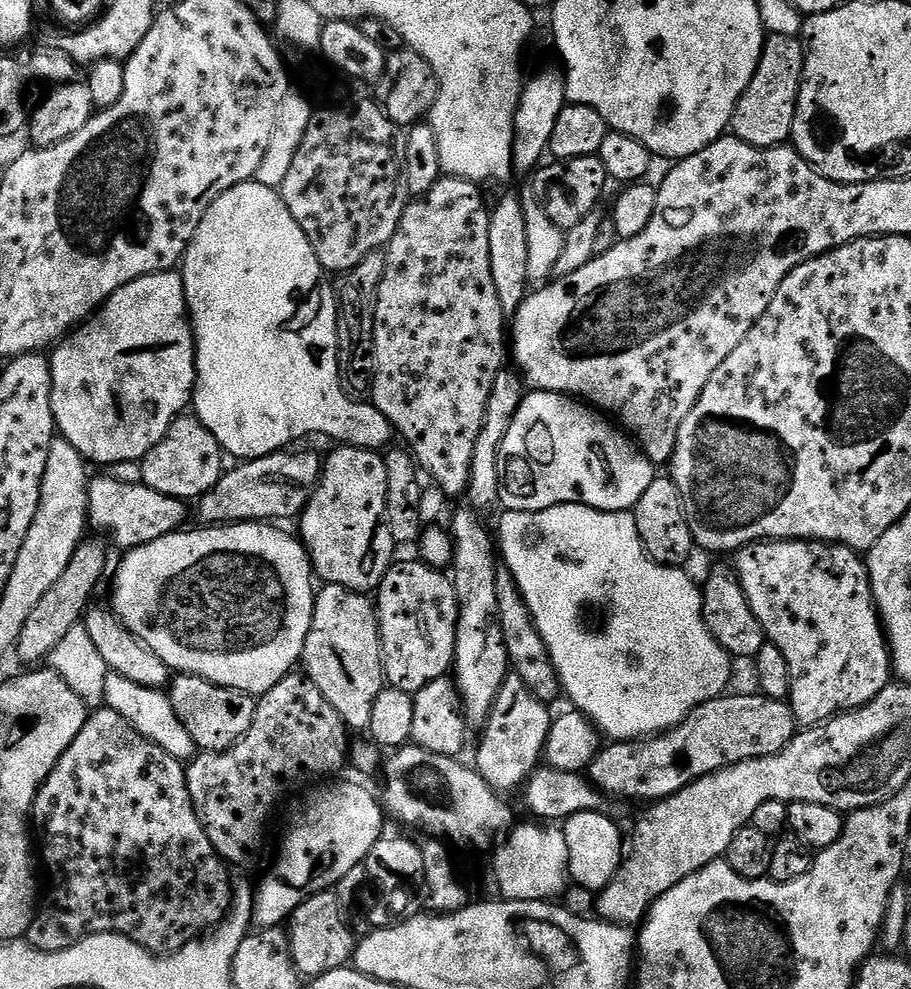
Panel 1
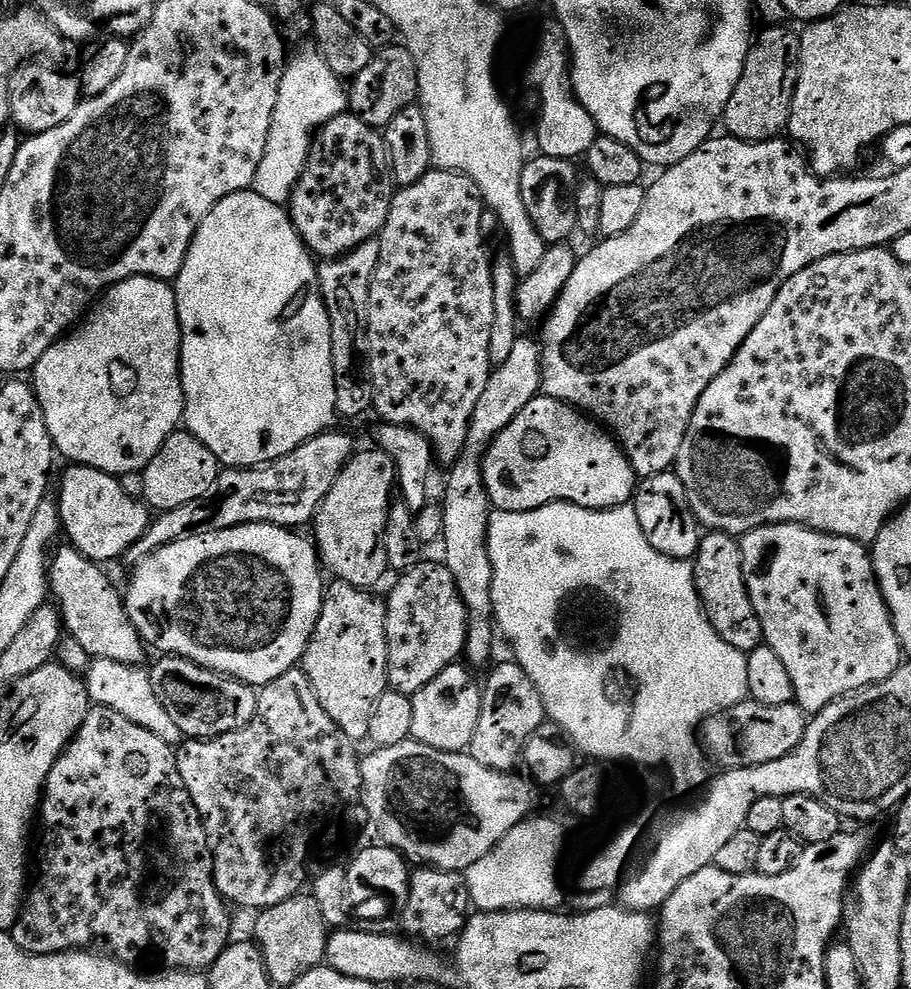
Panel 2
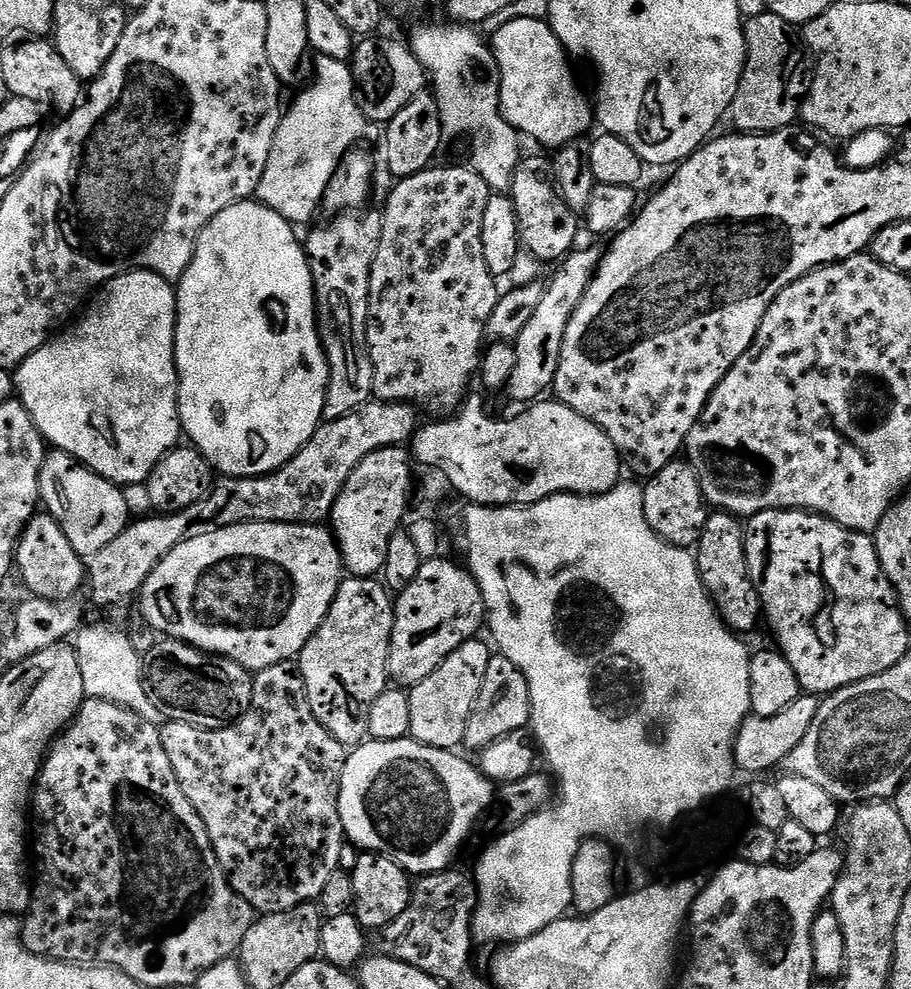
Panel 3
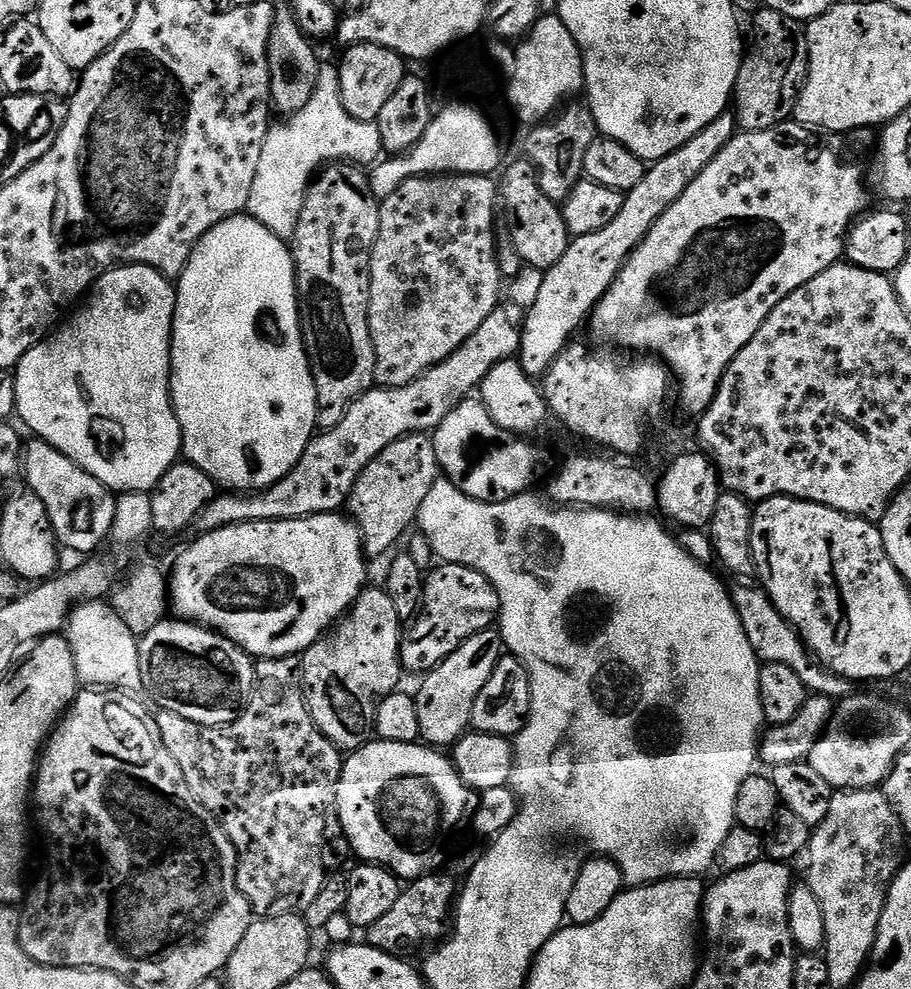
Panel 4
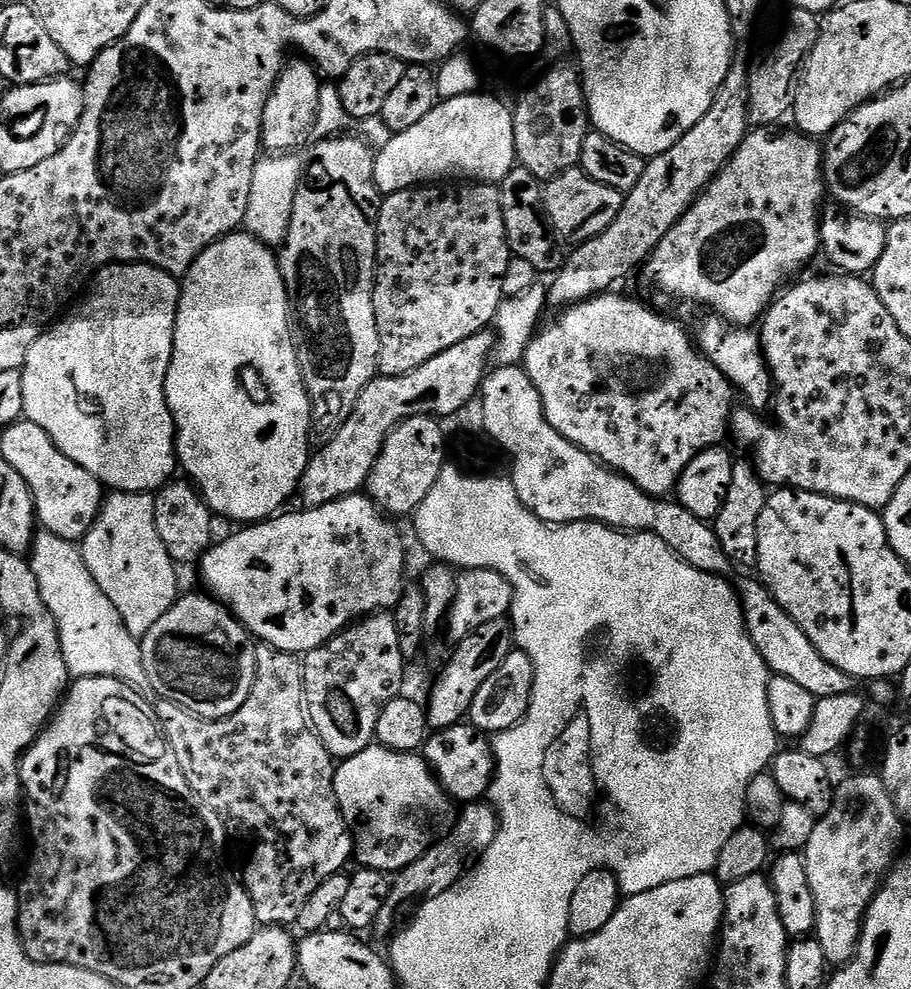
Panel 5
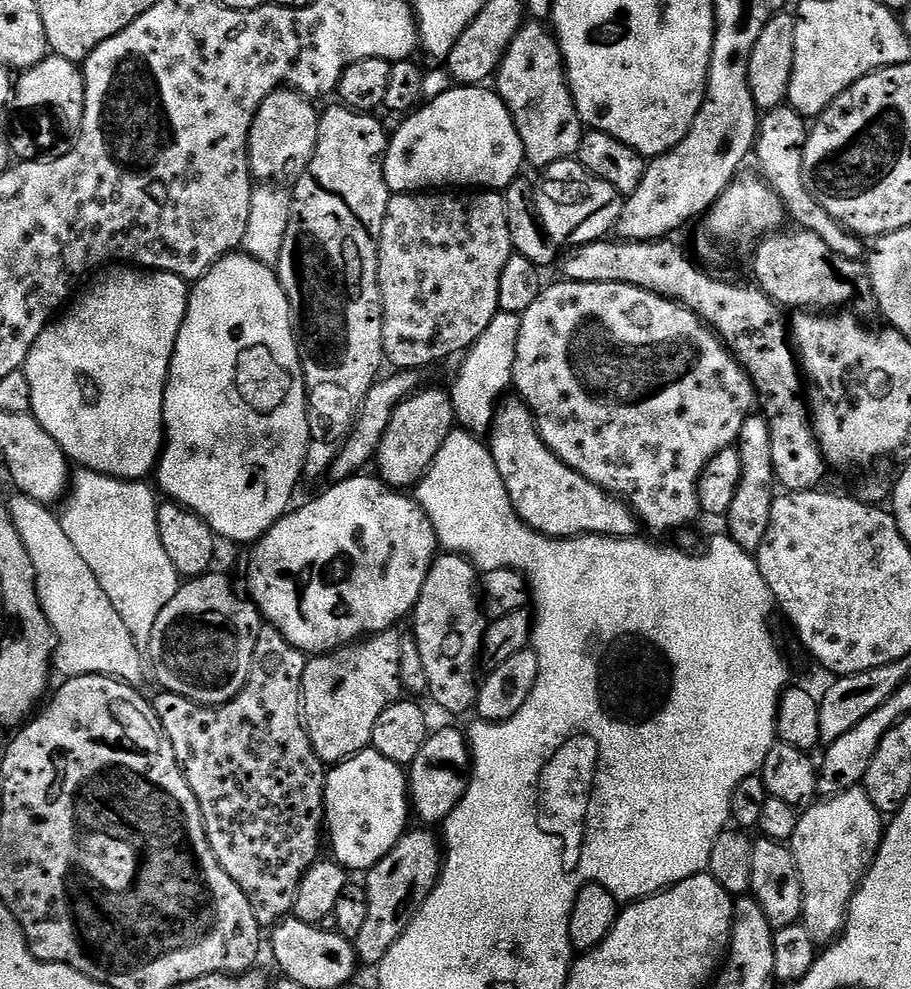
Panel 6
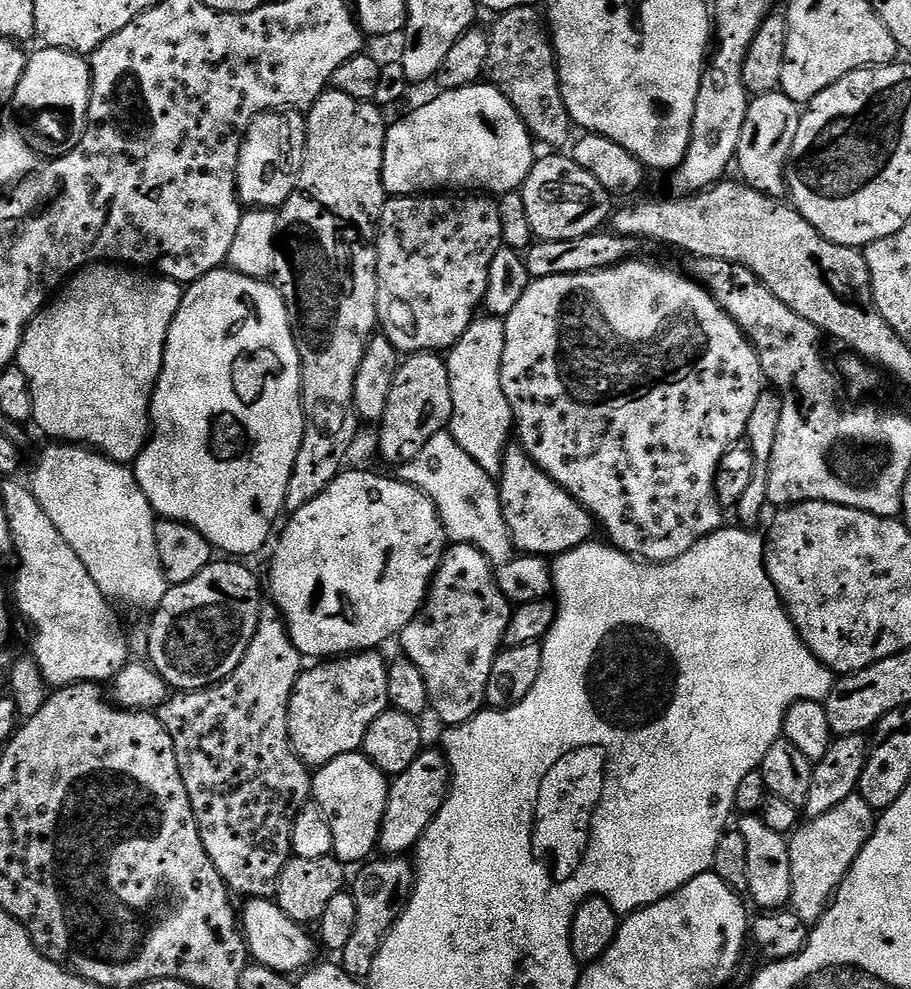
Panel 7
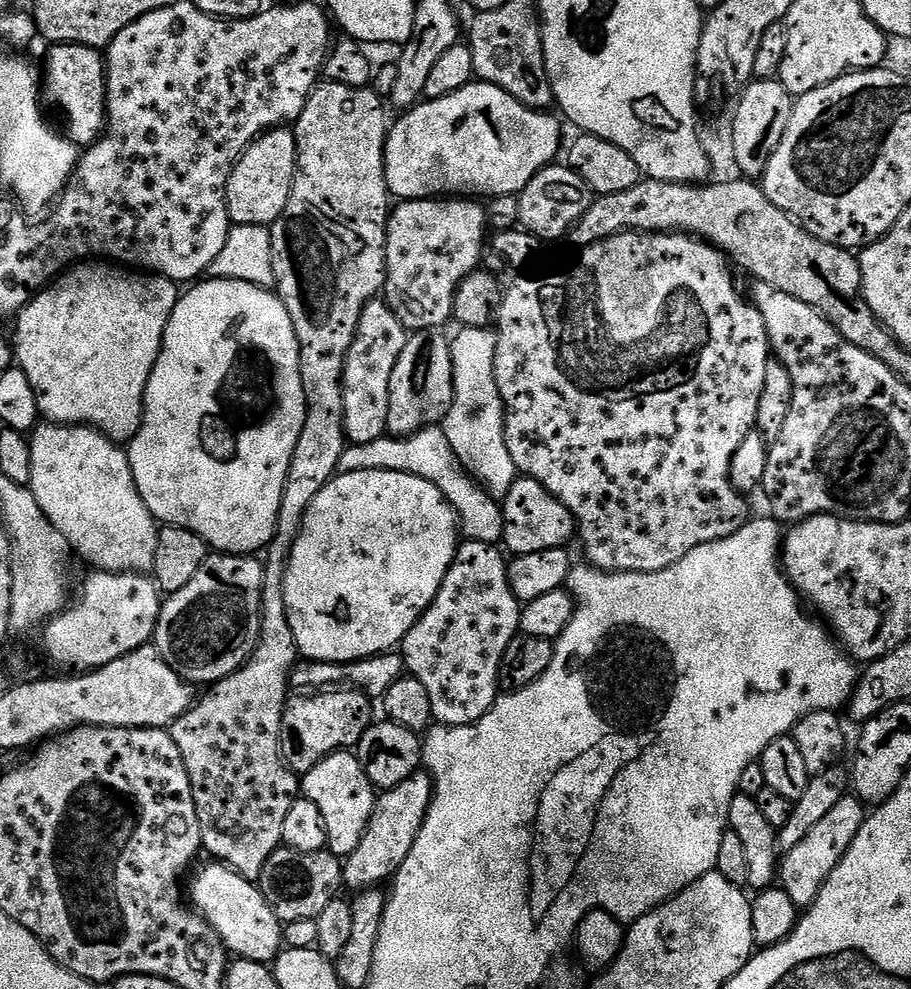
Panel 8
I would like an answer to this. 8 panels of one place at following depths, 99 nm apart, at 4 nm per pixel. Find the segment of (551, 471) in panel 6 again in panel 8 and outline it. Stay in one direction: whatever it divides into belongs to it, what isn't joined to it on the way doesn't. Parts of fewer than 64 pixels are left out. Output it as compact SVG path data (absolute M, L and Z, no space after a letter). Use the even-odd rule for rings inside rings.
M520 476L514 486L510 486L510 494L506 494L502 502L502 511L502 544L512 556L538 554L538 550L554 550L571 545L571 540L574 540L578 532L576 520L570 510L566 510L566 506L562 506L562 502L558 502L558 498L554 498L554 494L546 490L546 486L542 486L542 482L531 480L529 476Z

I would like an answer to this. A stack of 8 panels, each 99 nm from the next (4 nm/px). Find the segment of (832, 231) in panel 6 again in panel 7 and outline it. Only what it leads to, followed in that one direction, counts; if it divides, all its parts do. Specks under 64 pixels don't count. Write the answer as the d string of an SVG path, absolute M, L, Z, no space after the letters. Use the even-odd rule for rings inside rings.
M779 90L751 97L734 161L735 167L740 167L738 176L743 183L767 196L780 198L787 193L788 153L791 152L794 137L798 134L801 111L801 105Z

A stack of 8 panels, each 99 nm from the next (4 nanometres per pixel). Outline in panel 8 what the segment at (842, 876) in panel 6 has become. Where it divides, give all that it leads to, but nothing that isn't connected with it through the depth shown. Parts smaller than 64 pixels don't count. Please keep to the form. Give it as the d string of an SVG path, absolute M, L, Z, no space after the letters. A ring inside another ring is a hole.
M855 794L844 796L842 802L837 802L834 810L830 810L830 814L826 814L826 818L822 818L822 822L818 822L818 826L814 826L814 830L810 830L810 834L806 834L806 838L802 838L802 842L798 842L798 846L781 859L778 884L786 890L786 894L790 894L797 908L806 910L816 901L826 878L830 878L844 852L850 850L850 842L854 842L858 830L862 830L865 819L864 801Z

